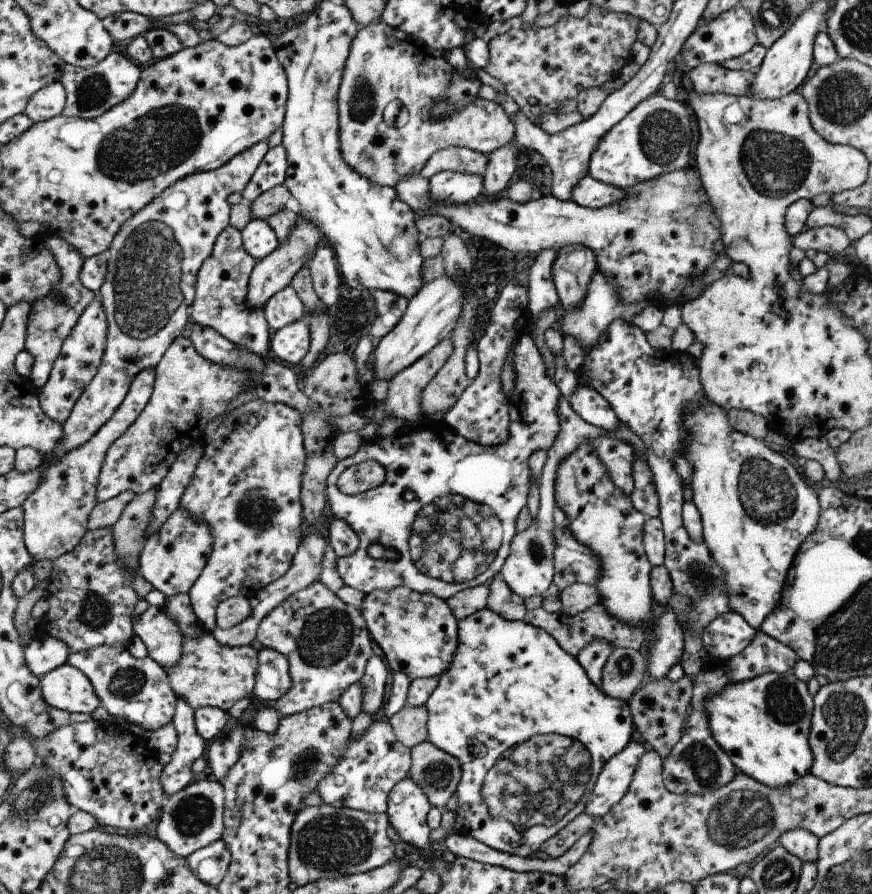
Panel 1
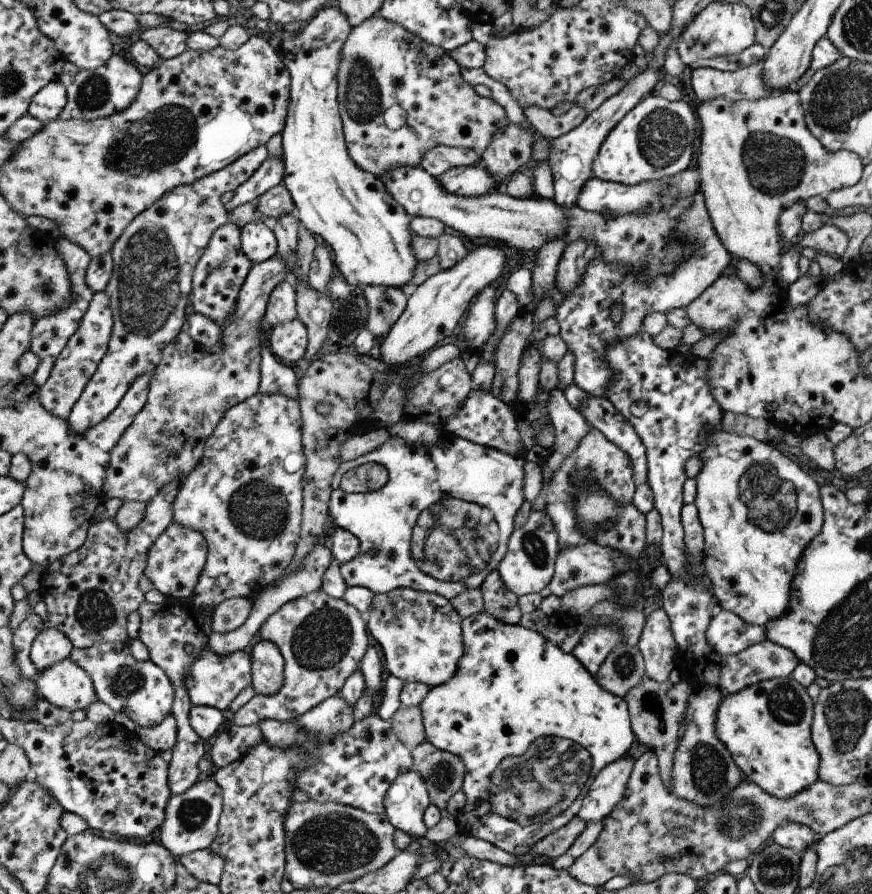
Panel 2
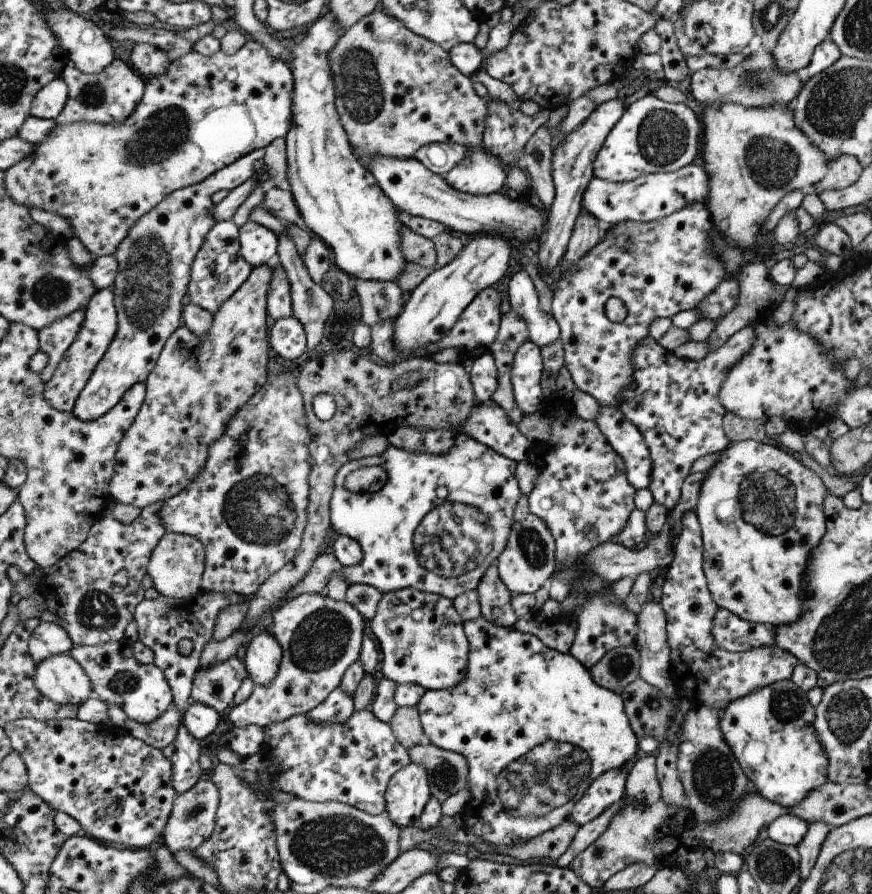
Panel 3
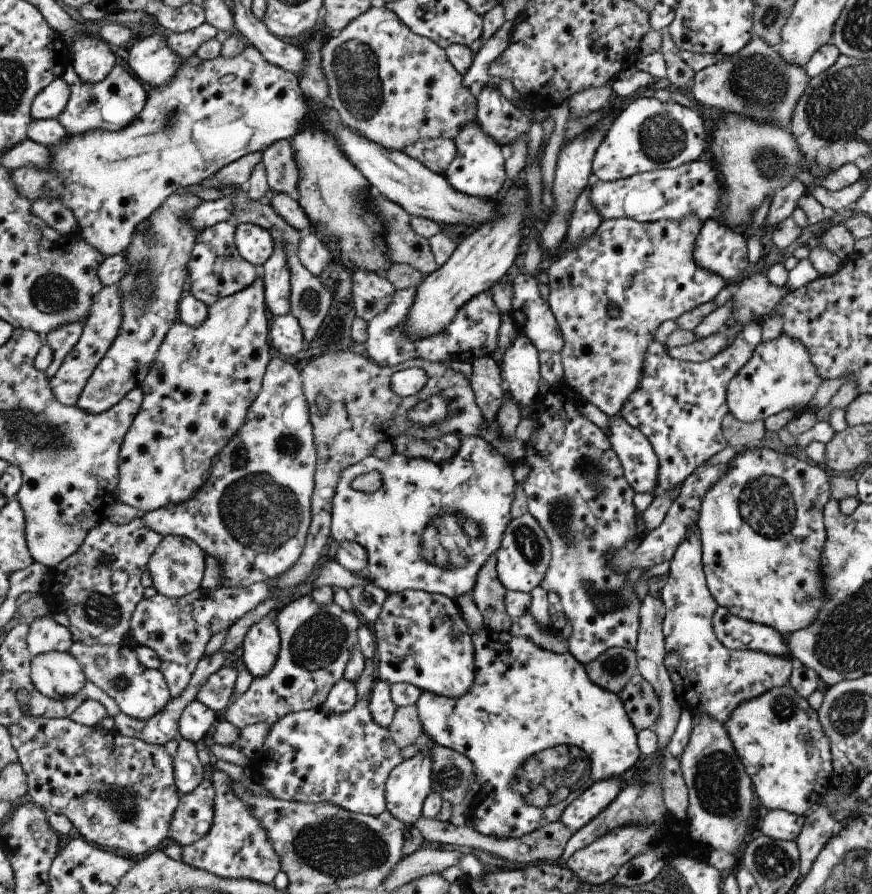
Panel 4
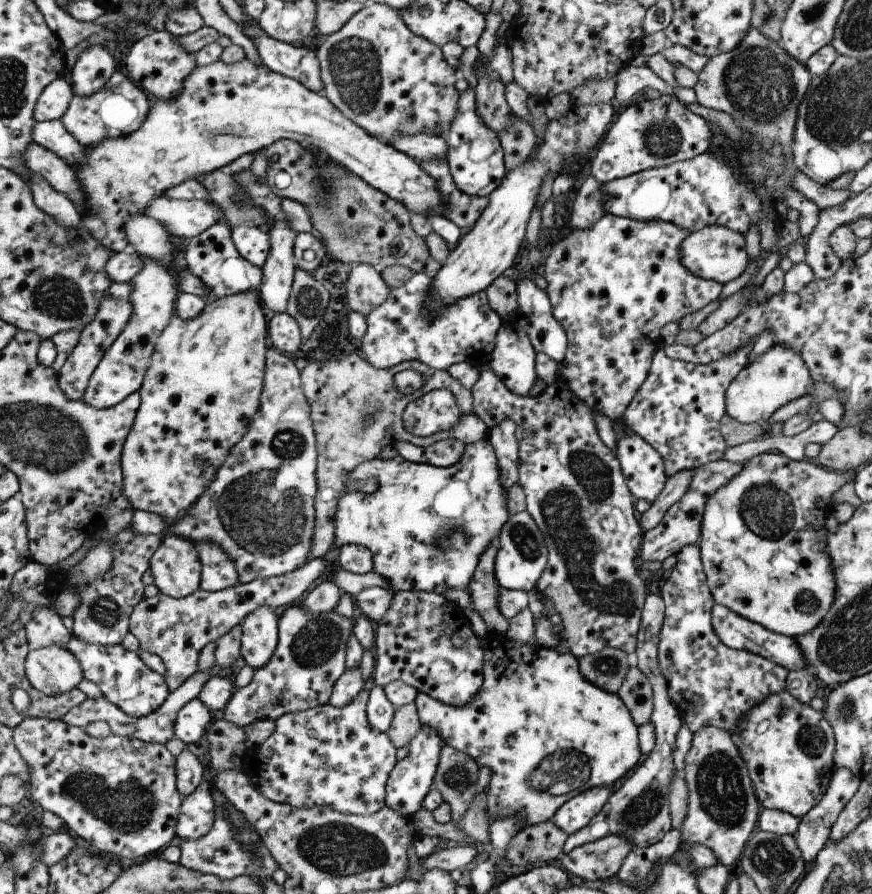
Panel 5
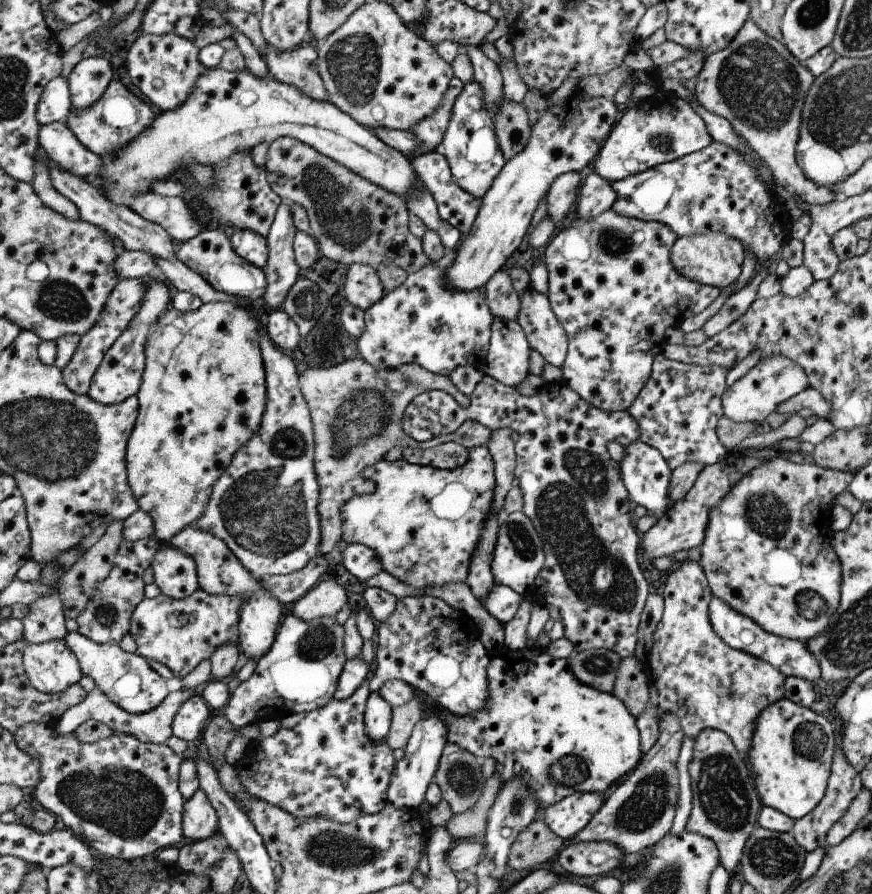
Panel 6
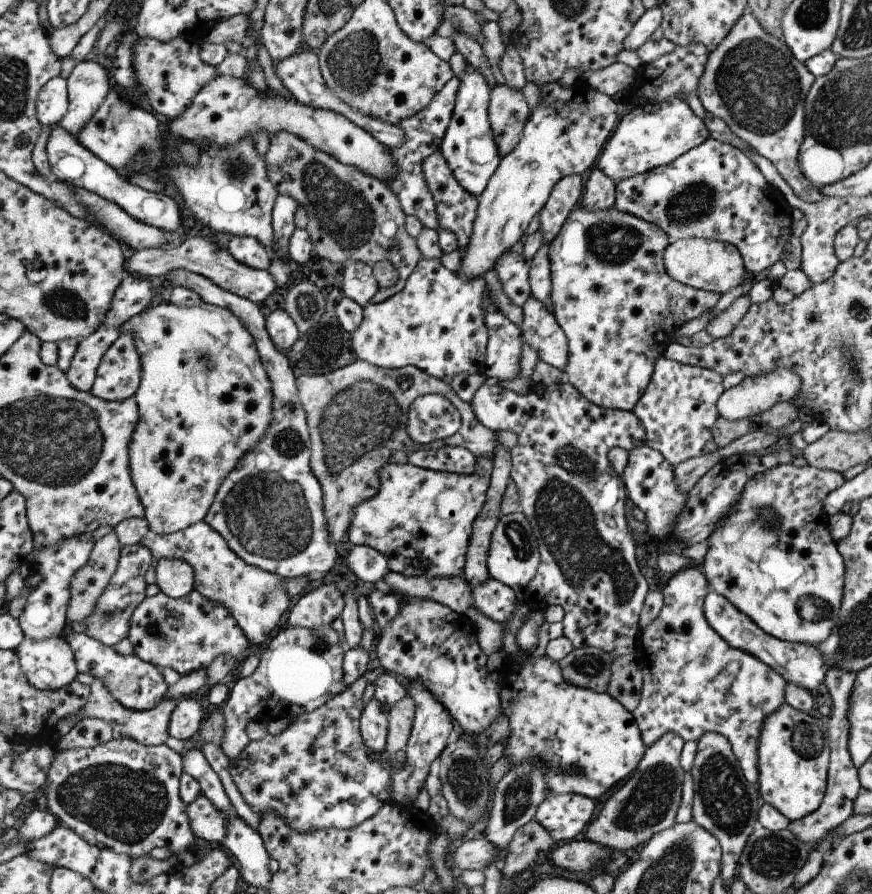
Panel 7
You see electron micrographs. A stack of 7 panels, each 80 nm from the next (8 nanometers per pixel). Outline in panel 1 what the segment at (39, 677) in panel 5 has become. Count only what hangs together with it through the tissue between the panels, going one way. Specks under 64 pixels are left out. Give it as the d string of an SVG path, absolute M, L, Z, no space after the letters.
M69 662L41 678L41 686L53 709L93 715L103 706L92 679Z

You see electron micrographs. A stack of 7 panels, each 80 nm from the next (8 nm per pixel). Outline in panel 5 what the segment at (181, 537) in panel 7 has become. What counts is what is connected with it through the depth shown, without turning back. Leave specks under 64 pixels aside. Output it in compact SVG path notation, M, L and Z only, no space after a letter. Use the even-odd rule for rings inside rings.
M191 541L194 547L200 552L202 562L202 583L200 588L206 591L220 591L241 583L240 574L238 573L236 562L229 554L217 543ZM263 604L260 609L249 614L242 623L242 658L253 670L261 669L272 658L279 642L279 616L273 613L274 607Z

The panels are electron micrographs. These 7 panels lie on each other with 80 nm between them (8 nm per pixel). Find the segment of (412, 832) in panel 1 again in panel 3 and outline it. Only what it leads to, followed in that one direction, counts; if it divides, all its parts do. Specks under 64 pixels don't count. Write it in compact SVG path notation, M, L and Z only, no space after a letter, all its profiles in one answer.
M410 763L388 780L384 790L385 812L400 829L413 827L430 797L425 769Z

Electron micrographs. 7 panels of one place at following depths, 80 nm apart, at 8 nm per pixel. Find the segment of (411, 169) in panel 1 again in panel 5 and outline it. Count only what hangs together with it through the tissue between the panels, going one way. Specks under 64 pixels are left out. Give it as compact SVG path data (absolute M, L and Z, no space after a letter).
M369 2L358 10L337 32L327 35L320 46L316 47L316 54L320 79L323 83L321 94L345 117L348 118L355 126L364 130L369 136L375 137L378 141L390 144L393 137L413 136L419 133L444 135L450 129L453 118L456 116L458 107L458 98L460 93L454 87L457 80L457 70L453 68L444 58L441 49L428 40L413 34L408 26L401 20L396 10L375 2Z

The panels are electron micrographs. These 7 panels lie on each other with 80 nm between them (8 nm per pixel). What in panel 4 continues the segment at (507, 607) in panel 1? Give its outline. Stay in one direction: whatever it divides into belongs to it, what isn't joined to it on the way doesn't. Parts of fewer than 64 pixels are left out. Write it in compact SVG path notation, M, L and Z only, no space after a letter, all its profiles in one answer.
M491 555L477 573L470 597L480 610L483 624L493 630L509 631L512 619L505 612L504 596L507 590L496 575L496 561Z

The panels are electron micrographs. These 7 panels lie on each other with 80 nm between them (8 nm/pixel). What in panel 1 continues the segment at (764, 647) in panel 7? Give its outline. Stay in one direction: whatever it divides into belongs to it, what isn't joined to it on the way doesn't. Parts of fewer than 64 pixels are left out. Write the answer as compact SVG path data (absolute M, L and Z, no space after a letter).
M729 611L711 619L702 632L702 645L709 659L731 659L751 642L755 631L739 613Z

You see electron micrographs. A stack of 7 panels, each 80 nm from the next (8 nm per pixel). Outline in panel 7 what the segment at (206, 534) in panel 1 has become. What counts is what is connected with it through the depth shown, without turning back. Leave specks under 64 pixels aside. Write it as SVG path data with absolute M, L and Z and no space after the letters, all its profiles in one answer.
M162 558L155 562L156 584L171 598L180 599L195 591L195 569L181 559Z

